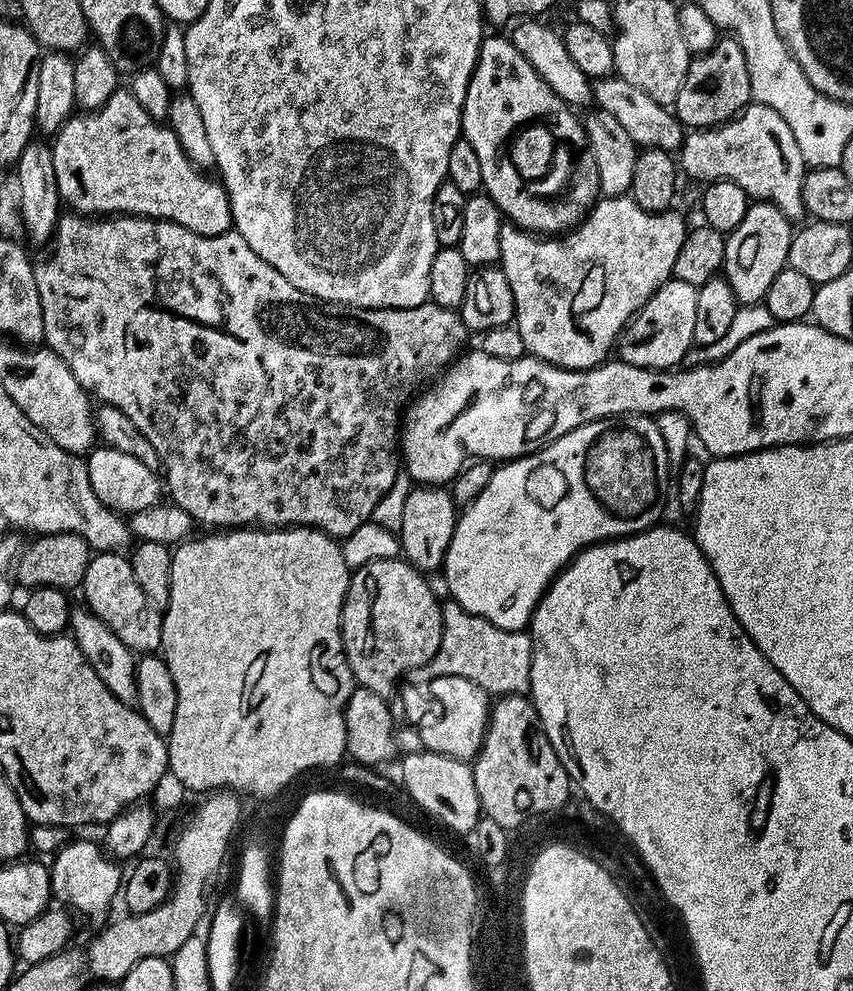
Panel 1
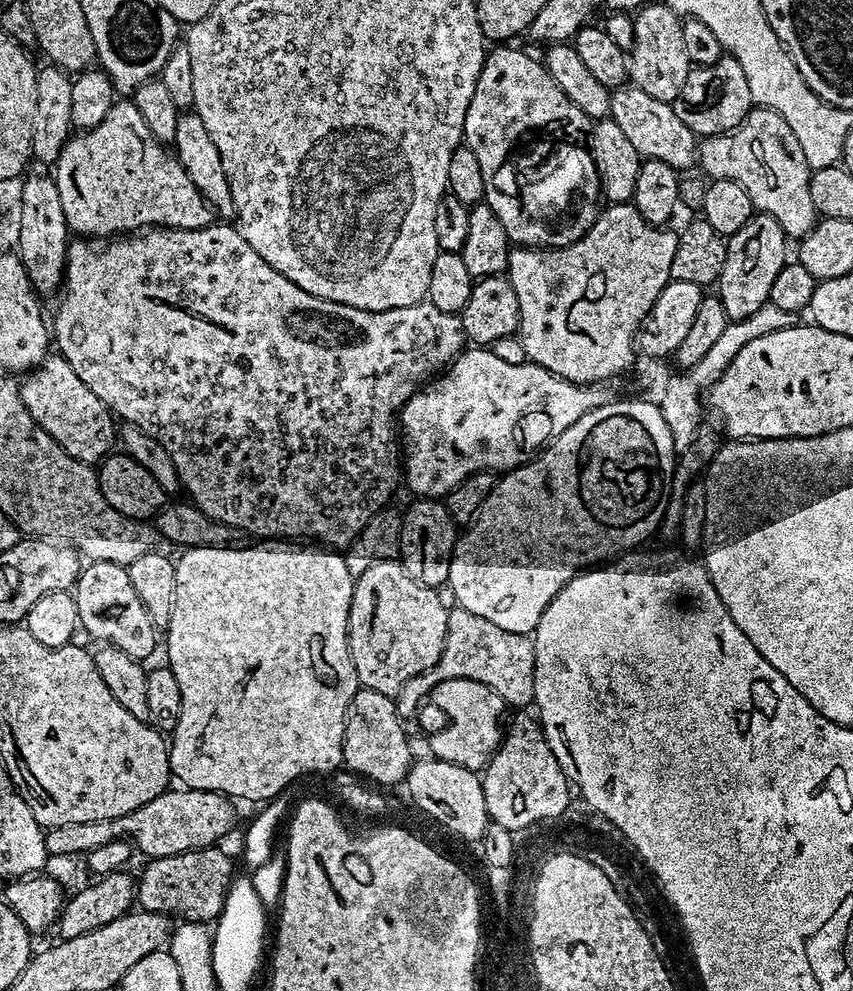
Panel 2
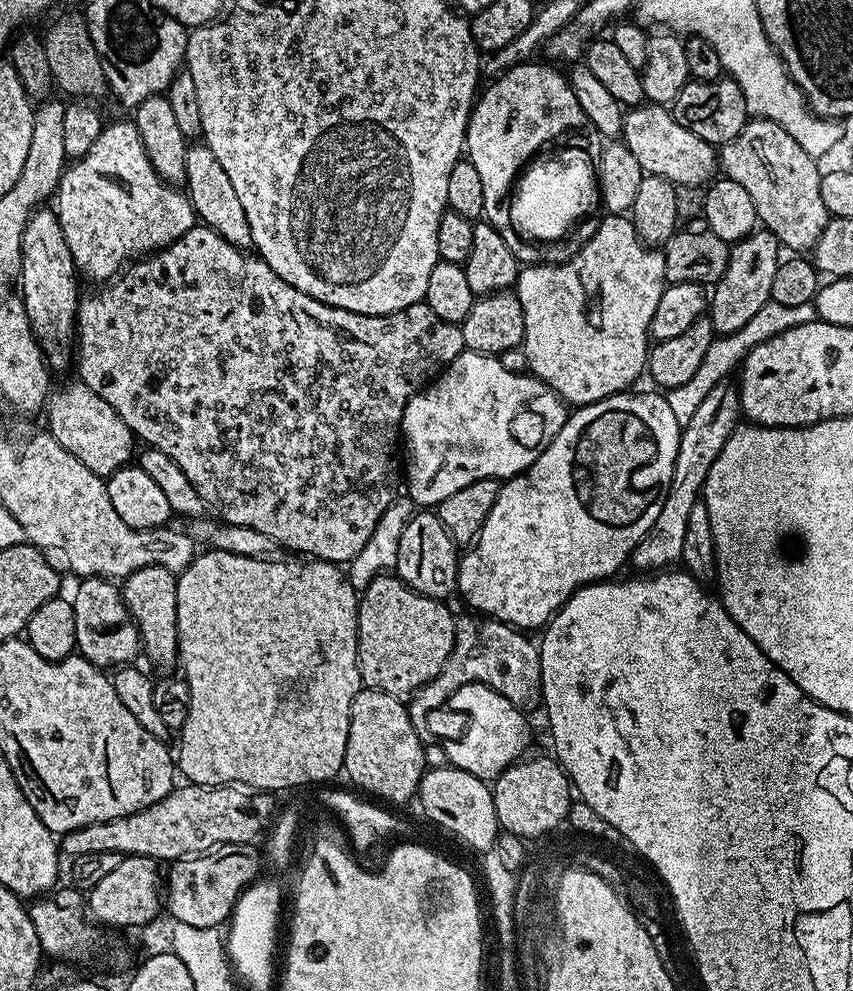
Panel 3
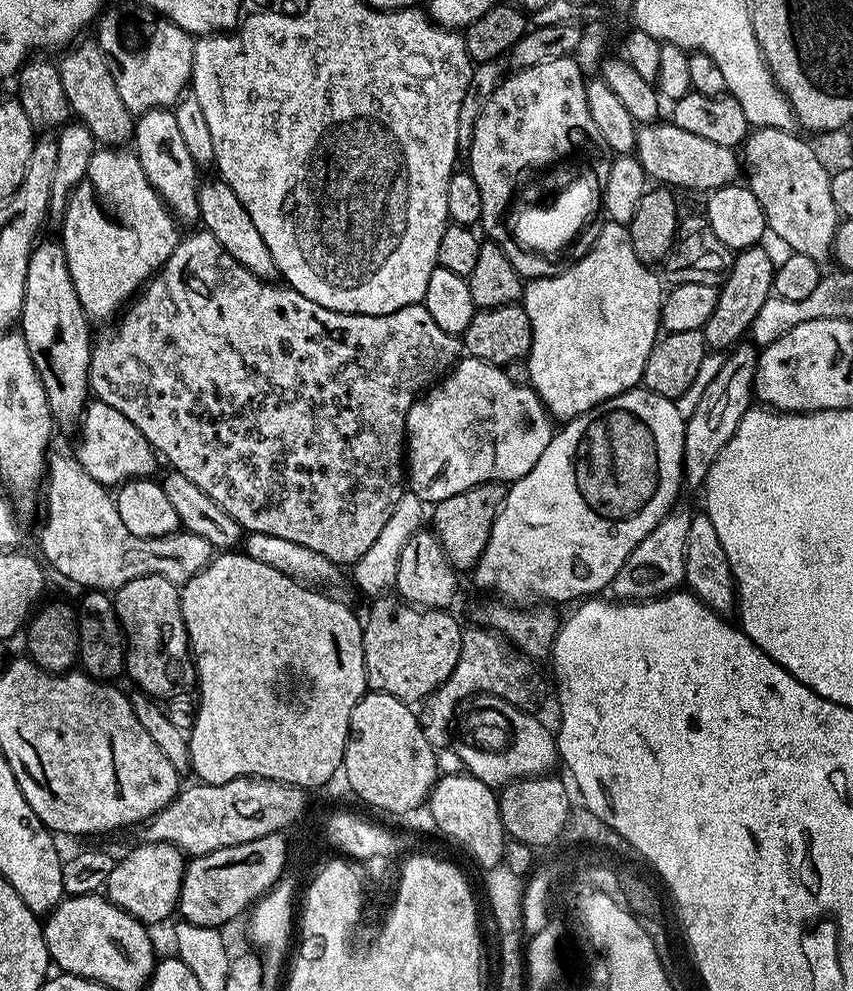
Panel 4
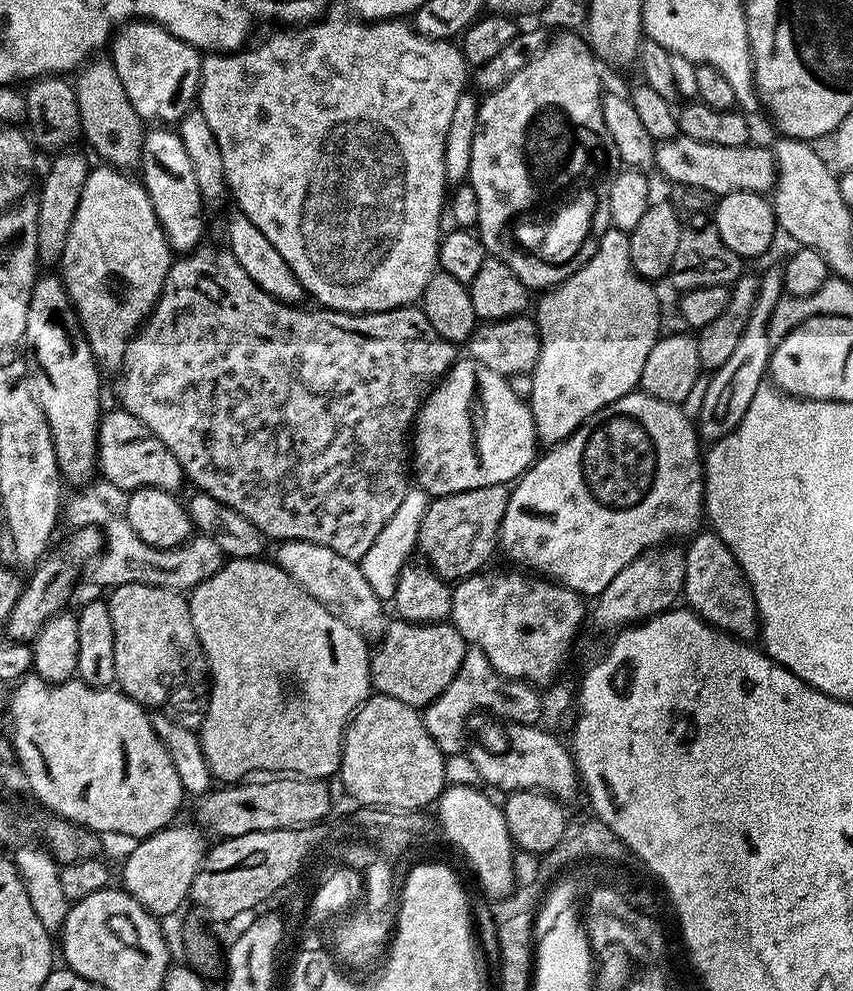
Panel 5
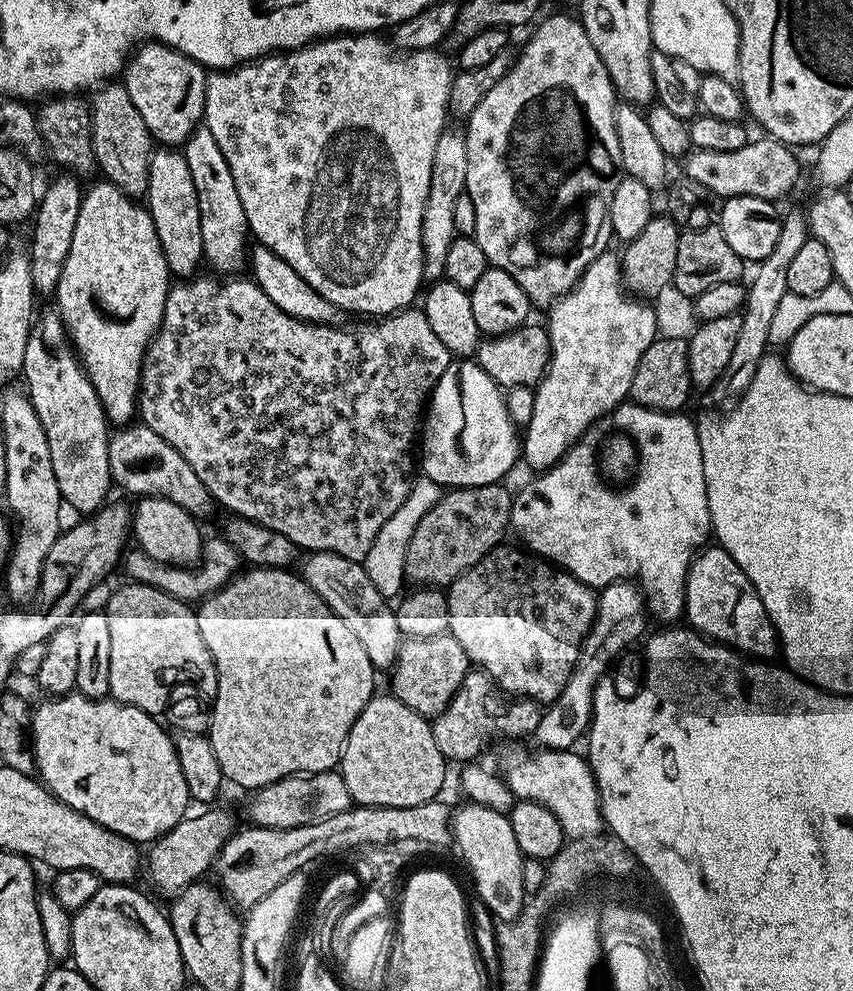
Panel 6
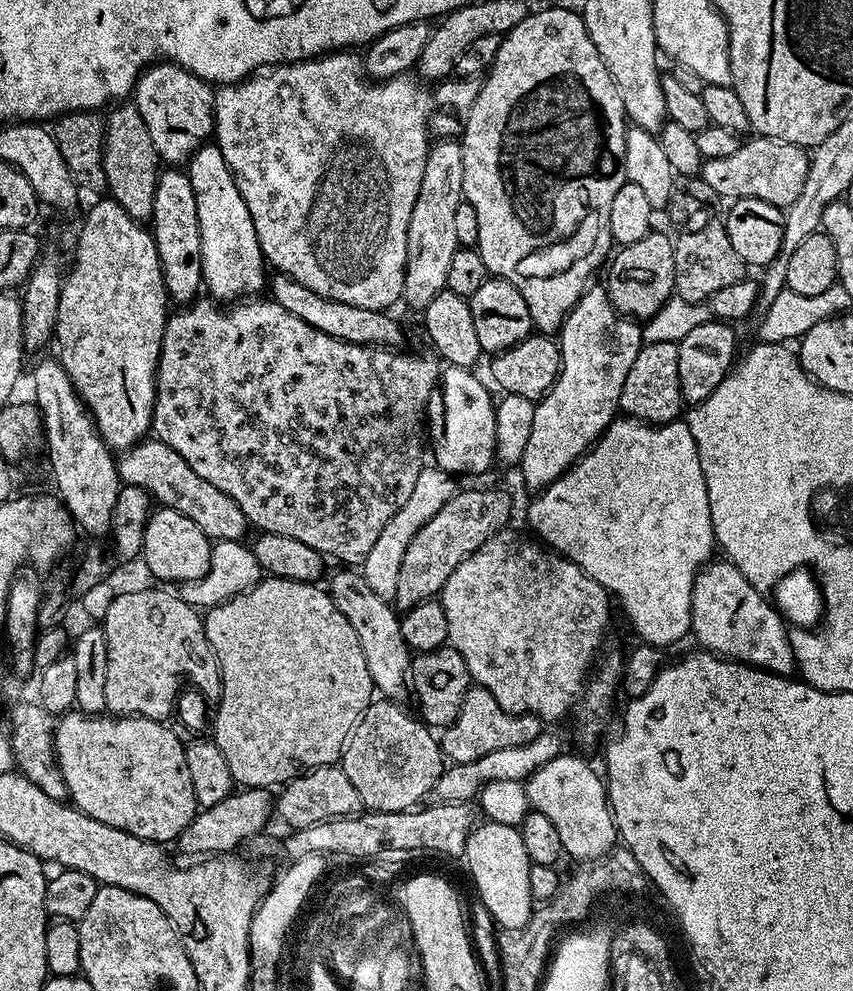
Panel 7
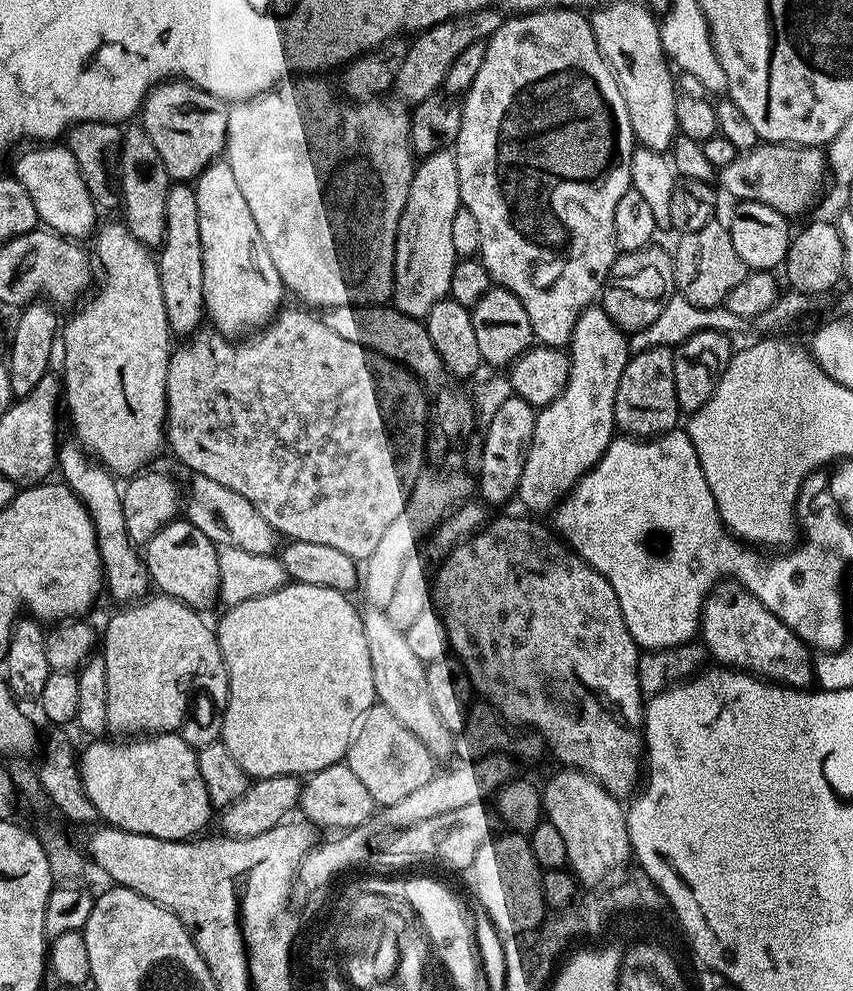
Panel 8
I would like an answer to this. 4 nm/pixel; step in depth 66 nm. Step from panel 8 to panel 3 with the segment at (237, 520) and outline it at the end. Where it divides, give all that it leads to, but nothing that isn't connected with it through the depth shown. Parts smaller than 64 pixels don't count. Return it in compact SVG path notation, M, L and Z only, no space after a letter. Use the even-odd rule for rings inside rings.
M83 382L75 383L68 384L57 392L55 389L49 395L46 405L47 431L66 451L74 454L74 458L78 458L78 462L82 462L86 470L105 478L110 477L119 468L127 468L133 463L137 441L130 426L122 422L118 410L114 410L114 406L106 402L106 398L98 398L98 394L94 394L94 390L90 390L90 386Z

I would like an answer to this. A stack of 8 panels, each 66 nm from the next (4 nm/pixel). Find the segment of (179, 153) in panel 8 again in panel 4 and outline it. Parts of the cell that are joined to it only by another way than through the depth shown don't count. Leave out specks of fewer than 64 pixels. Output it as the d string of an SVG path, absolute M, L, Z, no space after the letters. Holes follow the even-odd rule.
M144 6L110 8L103 13L104 17L99 17L98 43L102 54L106 54L114 86L118 86L122 102L126 102L126 110L139 114L155 108L172 108L189 91L192 82L193 33Z

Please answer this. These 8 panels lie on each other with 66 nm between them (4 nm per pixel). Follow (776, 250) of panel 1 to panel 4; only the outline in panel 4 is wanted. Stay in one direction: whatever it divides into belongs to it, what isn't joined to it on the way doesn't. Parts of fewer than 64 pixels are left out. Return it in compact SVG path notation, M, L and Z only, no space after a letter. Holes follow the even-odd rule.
M764 246L746 248L735 253L732 273L718 288L718 306L714 306L714 314L710 314L702 329L709 349L731 350L749 335L758 310L762 310L762 302L766 302L766 298L773 295L772 279L775 273L774 259L772 260Z

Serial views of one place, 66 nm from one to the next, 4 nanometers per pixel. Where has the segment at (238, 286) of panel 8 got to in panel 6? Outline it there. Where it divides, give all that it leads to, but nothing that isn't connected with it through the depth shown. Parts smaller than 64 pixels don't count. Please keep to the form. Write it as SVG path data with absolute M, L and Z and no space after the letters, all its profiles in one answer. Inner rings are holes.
M199 127L182 146L182 154L190 166L190 178L194 178L194 190L198 190L198 214L202 218L202 246L204 260L212 263L220 274L236 274L246 264L244 243L250 240L246 214L242 210L242 198L238 198L238 186L234 186L234 174L222 154L222 146L206 127Z

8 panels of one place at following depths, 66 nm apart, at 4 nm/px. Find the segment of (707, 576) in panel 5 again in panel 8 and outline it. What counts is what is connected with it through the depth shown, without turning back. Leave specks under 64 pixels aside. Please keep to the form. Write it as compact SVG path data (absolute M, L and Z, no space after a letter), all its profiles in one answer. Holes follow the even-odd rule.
M724 582L708 593L704 600L704 609L700 612L699 635L707 655L712 656L717 665L751 672L773 684L782 684L785 688L811 689L814 684L814 656L809 645L797 638L794 630L786 626L754 594L750 594L741 584Z

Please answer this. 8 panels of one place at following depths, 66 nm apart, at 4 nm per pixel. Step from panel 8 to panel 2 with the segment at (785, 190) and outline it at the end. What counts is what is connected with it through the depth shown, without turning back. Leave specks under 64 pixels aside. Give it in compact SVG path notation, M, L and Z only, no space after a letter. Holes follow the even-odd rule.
M621 86L612 92L612 110L610 119L622 126L626 138L638 150L644 160L657 160L666 166L683 170L698 160L698 138L674 114L671 104L662 102L658 98L650 98L641 88L635 86Z

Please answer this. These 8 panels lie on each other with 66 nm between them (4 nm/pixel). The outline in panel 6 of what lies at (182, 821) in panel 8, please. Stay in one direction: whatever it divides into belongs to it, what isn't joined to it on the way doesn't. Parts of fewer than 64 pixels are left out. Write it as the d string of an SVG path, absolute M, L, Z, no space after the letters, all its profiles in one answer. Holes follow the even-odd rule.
M75 690L67 696L44 698L30 712L30 743L32 759L36 762L35 775L52 795L66 806L78 810L78 814L86 814L94 822L137 845L155 842L178 826L190 805L186 778L182 775L182 766L178 766L176 741L171 735L168 737L169 729L156 720L159 719L153 713L143 712L129 704L120 704L111 698L92 700Z

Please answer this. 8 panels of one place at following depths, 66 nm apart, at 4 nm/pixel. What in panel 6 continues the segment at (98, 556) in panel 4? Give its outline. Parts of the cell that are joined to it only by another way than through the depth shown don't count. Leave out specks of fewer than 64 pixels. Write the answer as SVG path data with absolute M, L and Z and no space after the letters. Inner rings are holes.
M223 535L205 539L203 553L195 566L177 566L175 564L160 564L154 558L150 558L145 552L139 550L129 551L123 557L122 568L128 571L127 579L138 584L149 584L151 588L162 590L174 598L185 602L203 601L220 591L229 580L237 575L242 561L240 555L230 546L230 542L224 540Z

